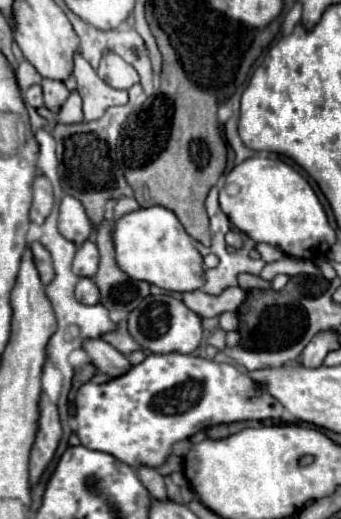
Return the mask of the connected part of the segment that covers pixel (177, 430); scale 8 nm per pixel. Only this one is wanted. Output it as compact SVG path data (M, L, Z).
M150 354L144 362L132 366L126 374L112 378L104 384L86 382L76 392L76 414L74 420L78 424L80 444L90 450L100 450L116 456L132 468L138 466L162 466L166 458L172 454L172 444L194 436L198 430L216 424L230 424L238 420L278 420L284 412L284 406L272 398L268 392L260 390L260 398L252 400L256 394L256 382L240 372L232 364L218 364L208 358L192 356L192 354Z

